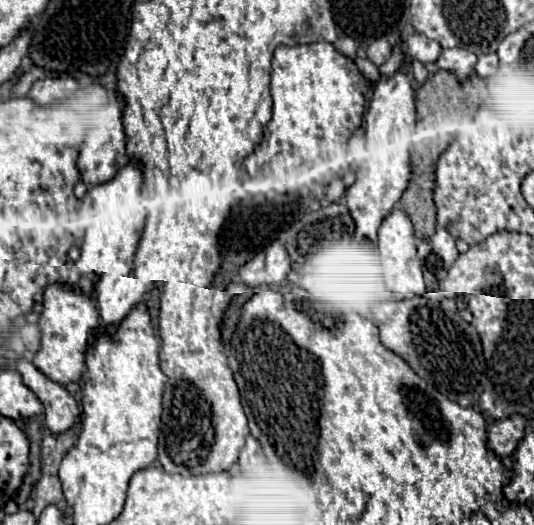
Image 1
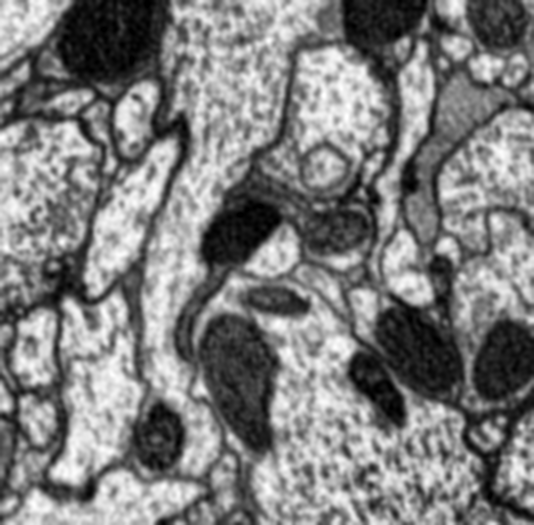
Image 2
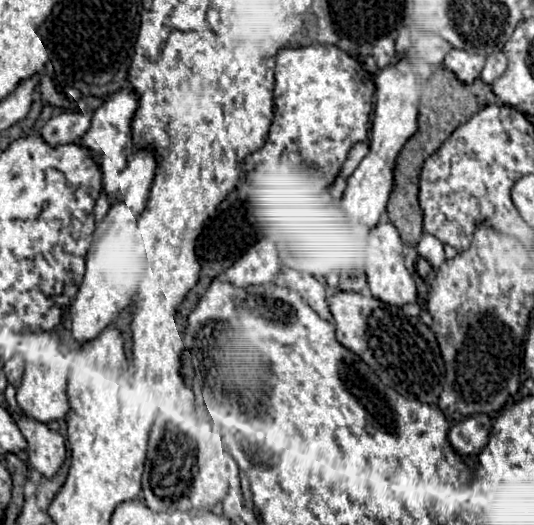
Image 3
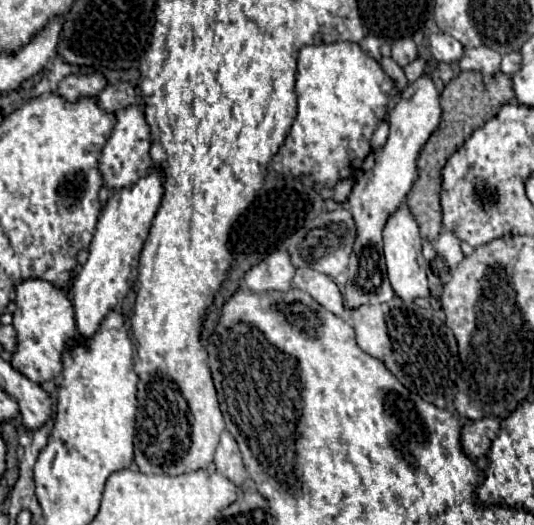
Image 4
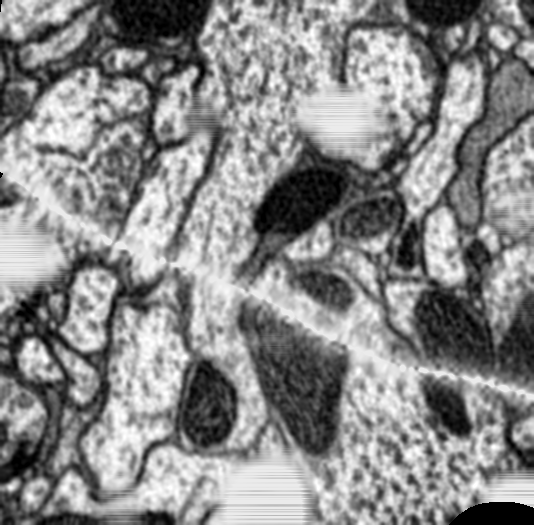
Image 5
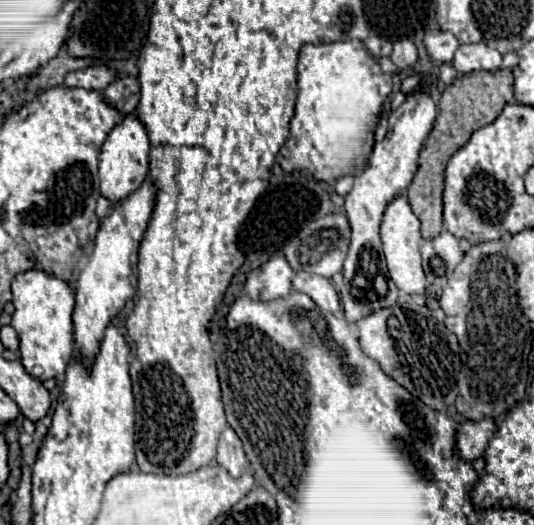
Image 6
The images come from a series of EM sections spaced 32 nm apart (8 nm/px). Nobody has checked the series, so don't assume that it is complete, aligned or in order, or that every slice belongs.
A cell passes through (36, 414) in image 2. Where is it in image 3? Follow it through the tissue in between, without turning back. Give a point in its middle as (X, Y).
(46, 449)

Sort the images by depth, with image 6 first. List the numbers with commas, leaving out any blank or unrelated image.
6, 4, 1, 5, 3, 2

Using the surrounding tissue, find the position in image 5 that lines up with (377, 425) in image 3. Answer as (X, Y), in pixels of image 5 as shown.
(439, 415)

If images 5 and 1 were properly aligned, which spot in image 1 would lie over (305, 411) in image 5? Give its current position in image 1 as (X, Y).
(284, 428)

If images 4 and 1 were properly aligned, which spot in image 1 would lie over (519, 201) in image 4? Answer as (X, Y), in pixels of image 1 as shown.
(514, 197)

